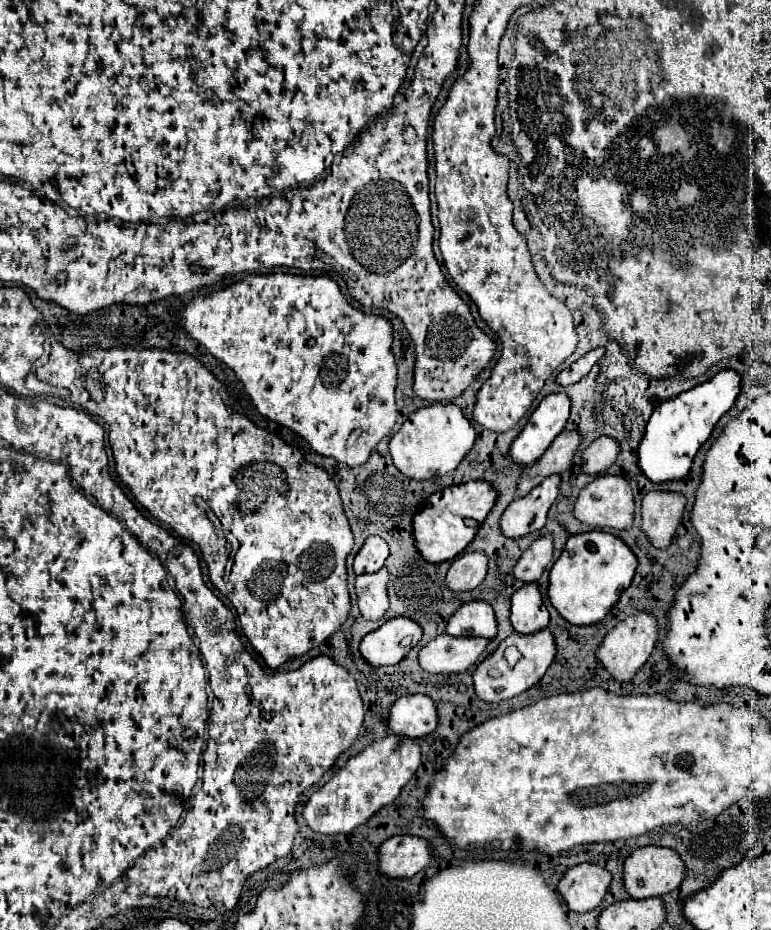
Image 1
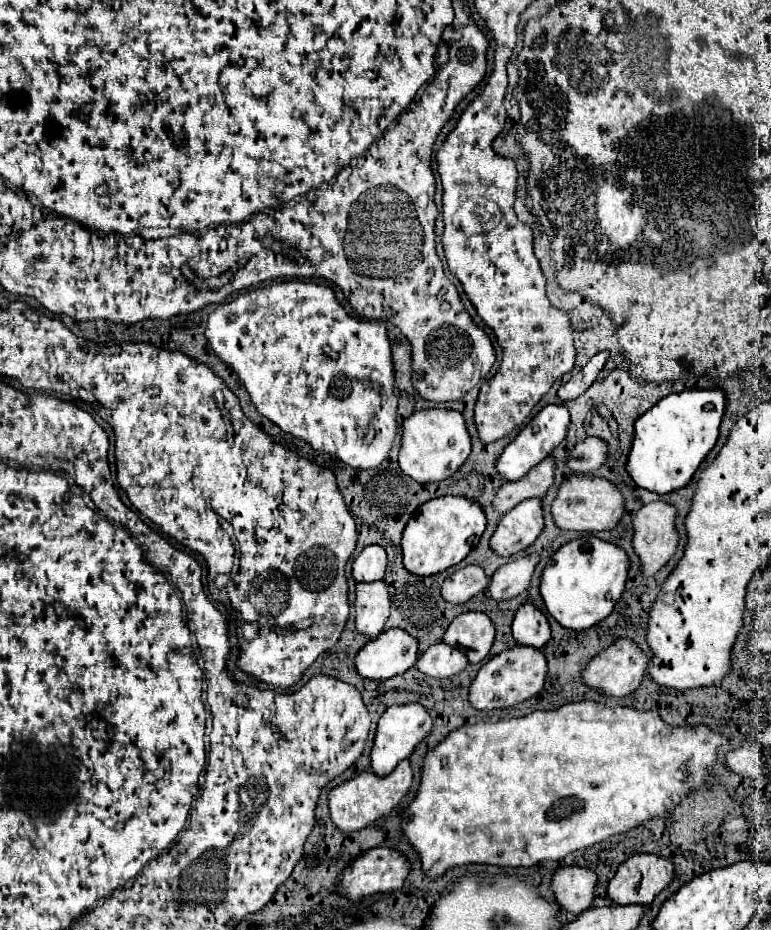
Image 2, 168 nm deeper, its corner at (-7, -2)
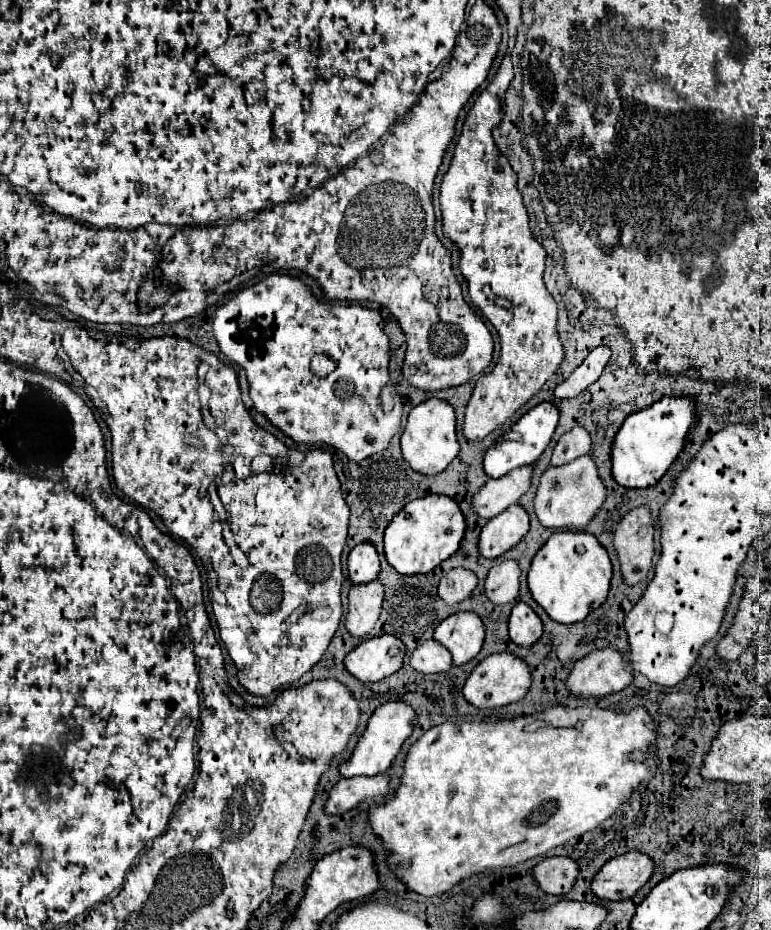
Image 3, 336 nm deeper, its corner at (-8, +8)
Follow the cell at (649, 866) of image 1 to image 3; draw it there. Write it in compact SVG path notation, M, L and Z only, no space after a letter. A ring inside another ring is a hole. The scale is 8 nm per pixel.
M640 851L610 859L592 879L592 893L600 899L630 899L654 873L654 863Z

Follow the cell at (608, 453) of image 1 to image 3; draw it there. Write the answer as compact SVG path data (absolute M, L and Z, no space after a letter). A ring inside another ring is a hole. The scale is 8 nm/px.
M574 427L558 439L552 453L552 465L570 463L580 455L586 455L588 451L590 451L590 435L582 427Z

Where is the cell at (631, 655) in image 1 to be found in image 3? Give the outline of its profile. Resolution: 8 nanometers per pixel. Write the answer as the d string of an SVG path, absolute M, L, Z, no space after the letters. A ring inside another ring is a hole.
M600 649L574 663L566 689L576 697L606 697L632 683L632 669L616 649Z

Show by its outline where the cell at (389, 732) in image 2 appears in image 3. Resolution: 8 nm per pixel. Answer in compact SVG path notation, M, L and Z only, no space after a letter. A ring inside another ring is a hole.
M390 701L390 703L380 705L368 719L368 725L366 725L364 733L360 735L360 739L354 747L354 753L350 755L348 761L344 761L340 765L340 775L344 779L350 779L350 777L358 777L358 775L370 777L370 775L378 775L378 773L386 771L390 767L390 761L398 755L402 743L410 737L414 725L416 725L416 713L414 713L414 709L410 709L410 705L406 705L402 701Z

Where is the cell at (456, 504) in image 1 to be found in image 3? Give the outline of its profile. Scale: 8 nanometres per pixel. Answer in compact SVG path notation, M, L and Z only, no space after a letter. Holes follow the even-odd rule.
M426 495L422 499L410 501L400 513L392 517L384 531L384 555L386 561L402 575L430 573L444 559L458 551L462 533L466 531L464 515L460 507L450 497Z

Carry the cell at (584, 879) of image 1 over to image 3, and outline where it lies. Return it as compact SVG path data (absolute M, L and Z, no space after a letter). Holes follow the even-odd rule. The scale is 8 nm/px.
M546 857L532 869L532 877L544 893L566 895L578 877L578 863L570 857Z

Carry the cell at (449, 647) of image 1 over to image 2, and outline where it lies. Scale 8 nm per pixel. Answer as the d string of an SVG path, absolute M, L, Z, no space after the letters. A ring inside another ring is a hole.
M437 643L429 647L419 659L417 669L429 677L453 677L467 667L469 659L465 651L459 647L451 647L447 643Z

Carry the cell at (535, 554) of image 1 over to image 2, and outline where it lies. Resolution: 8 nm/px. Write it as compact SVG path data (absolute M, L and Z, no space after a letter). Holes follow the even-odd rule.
M531 553L521 559L515 559L503 567L497 569L497 573L491 577L489 593L493 599L511 599L517 597L519 593L529 589L533 571L539 563L539 555Z

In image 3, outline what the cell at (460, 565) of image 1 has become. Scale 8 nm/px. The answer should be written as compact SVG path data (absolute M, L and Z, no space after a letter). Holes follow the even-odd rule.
M452 569L438 583L438 597L446 605L456 605L468 599L478 585L478 579L468 569Z

